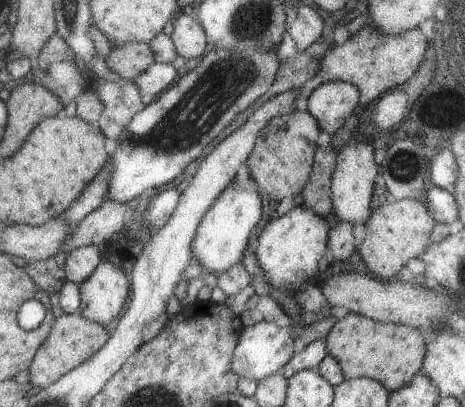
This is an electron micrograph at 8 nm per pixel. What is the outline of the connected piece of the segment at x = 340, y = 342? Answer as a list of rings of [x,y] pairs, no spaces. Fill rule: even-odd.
[[[349,312],[331,327],[327,338],[327,351],[342,367],[345,378],[369,378],[382,383],[387,391],[407,385],[421,369],[428,344],[419,328],[395,322],[381,323]]]

